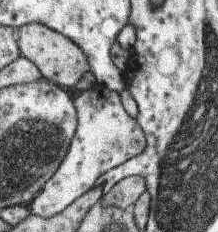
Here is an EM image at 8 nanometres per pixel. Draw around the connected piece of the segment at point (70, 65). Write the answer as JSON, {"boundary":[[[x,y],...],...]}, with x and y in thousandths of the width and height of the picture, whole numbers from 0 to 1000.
{"boundary":[[[115,103],[73,129],[78,190],[106,250],[133,254],[193,310],[197,341],[284,375],[339,375],[417,289],[399,237],[294,147],[193,103]]]}

